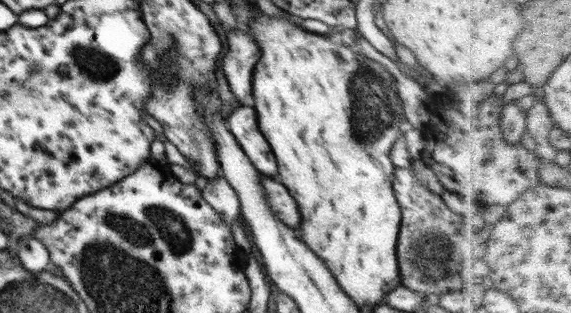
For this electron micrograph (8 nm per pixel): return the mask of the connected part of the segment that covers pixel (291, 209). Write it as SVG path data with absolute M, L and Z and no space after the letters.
M265 177L261 180L261 186L267 197L267 205L275 213L275 217L292 229L299 229L301 223L301 214L297 202L291 198L290 191L281 183L281 181Z

